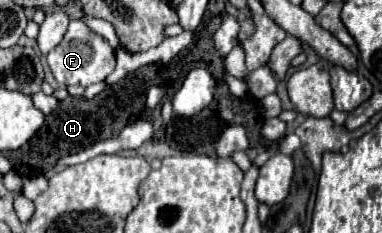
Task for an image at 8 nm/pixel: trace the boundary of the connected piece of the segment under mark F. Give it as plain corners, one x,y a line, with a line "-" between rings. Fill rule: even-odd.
72,20
62,42
48,54
48,66
58,84
90,86
94,82
106,80
106,76
116,66
116,56
114,56
114,48
102,36
92,32
82,20

